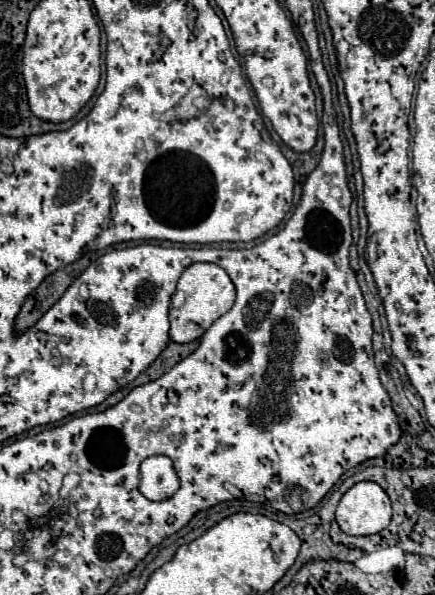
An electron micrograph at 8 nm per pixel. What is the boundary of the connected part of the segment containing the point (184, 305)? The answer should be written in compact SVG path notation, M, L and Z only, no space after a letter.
M217 264L187 266L179 278L175 294L171 296L171 308L169 308L171 340L185 344L185 342L193 342L193 340L201 338L203 332L233 306L233 302L235 302L235 286L233 286L229 274L221 266L217 266Z

